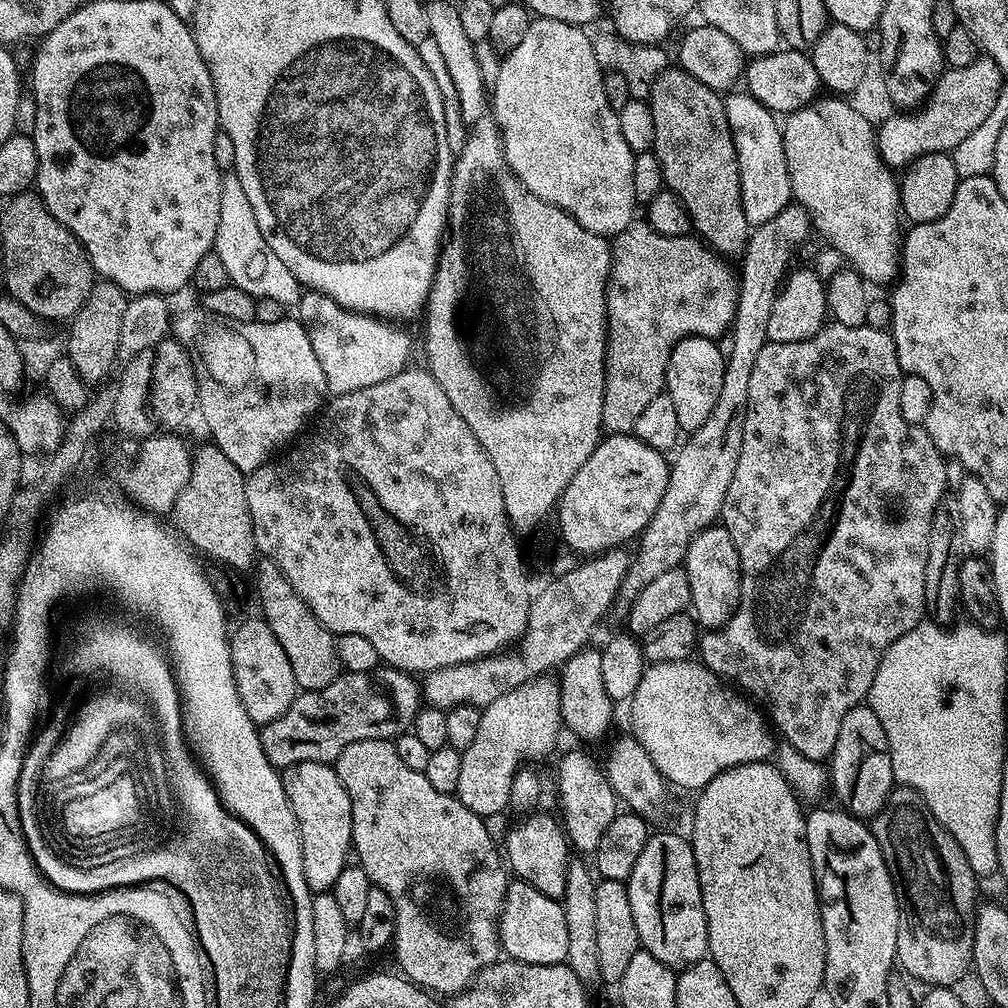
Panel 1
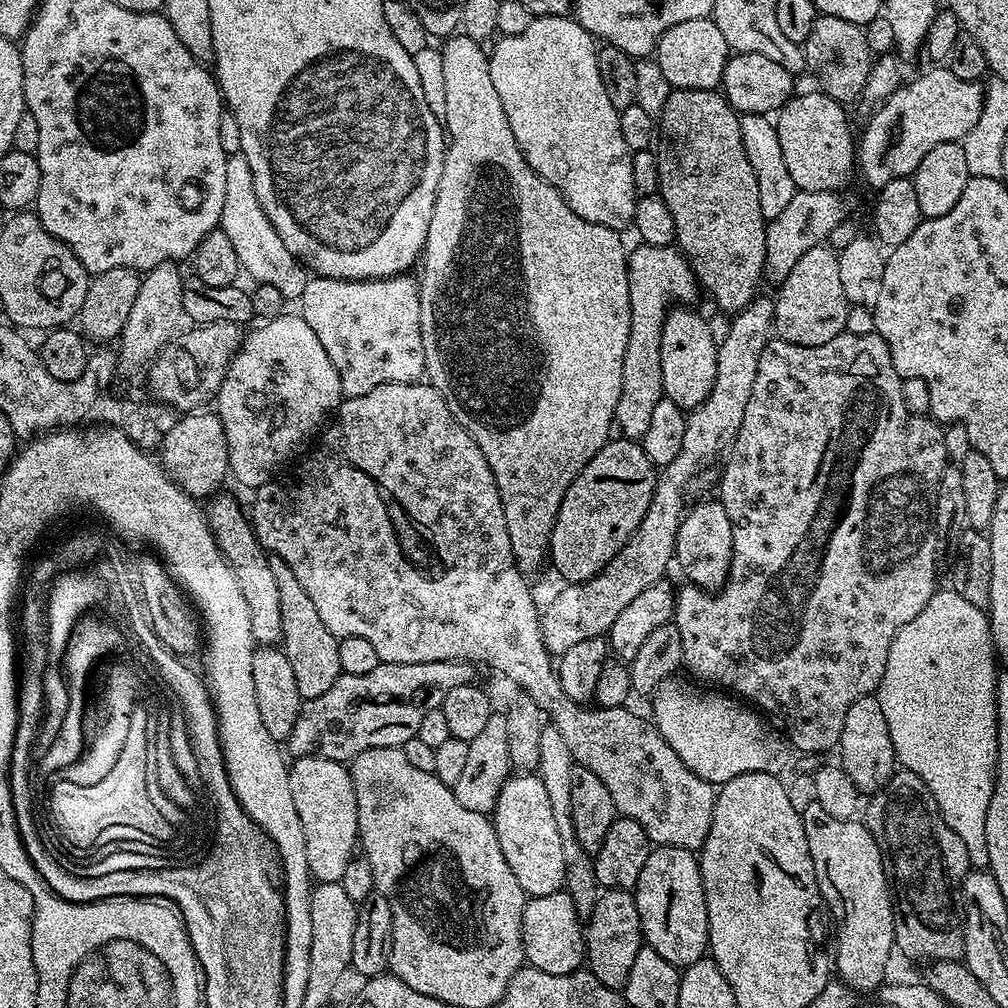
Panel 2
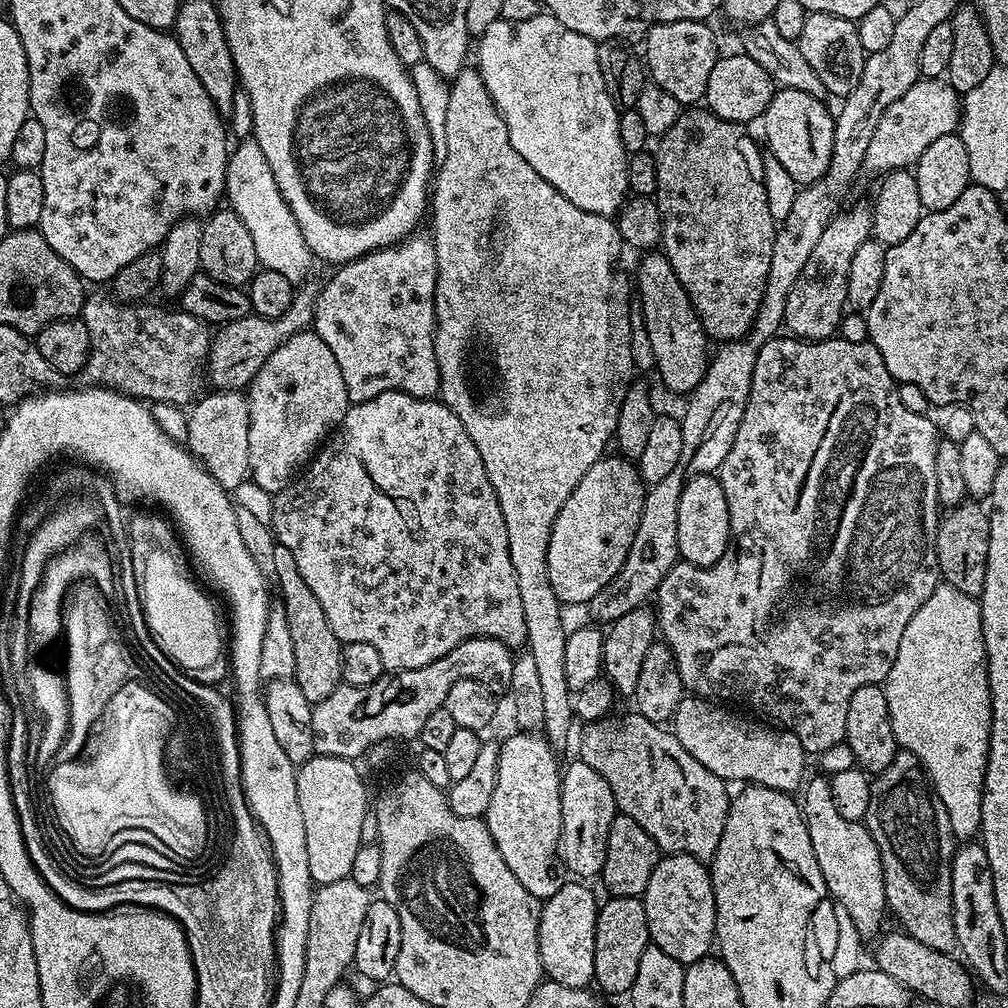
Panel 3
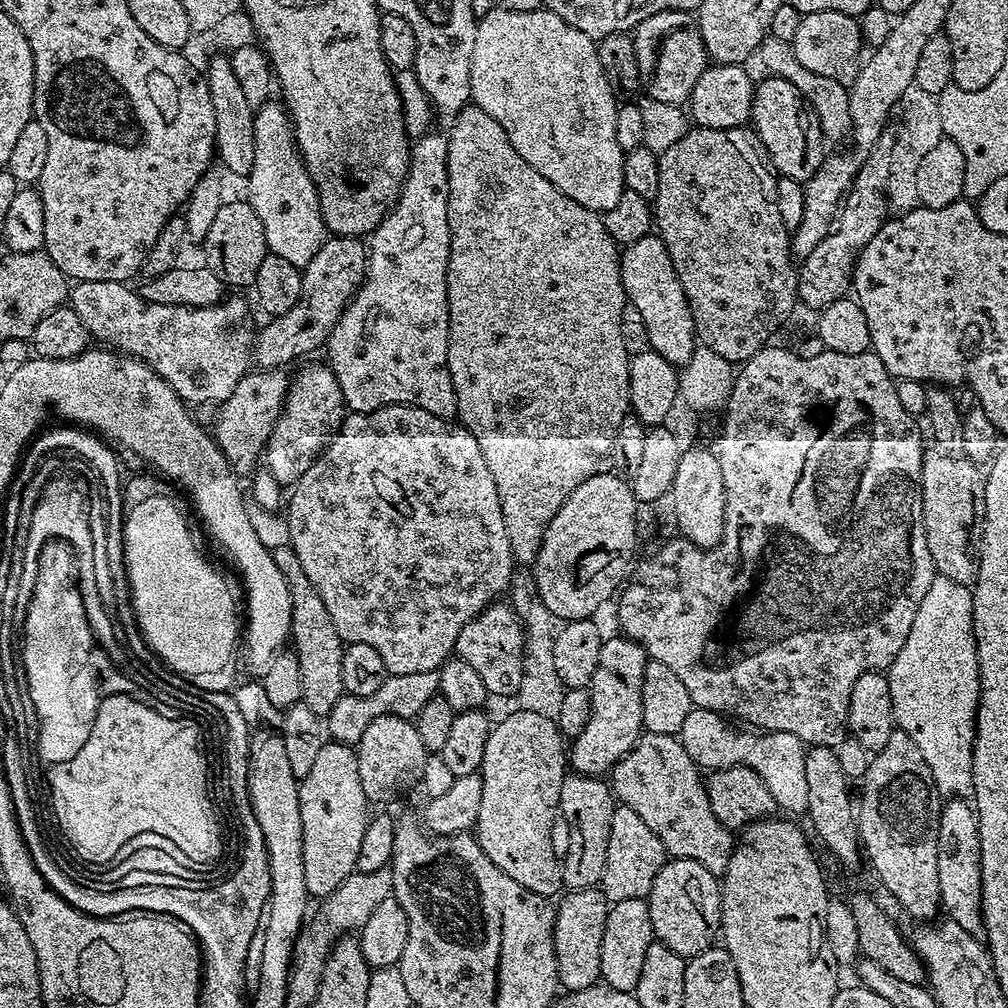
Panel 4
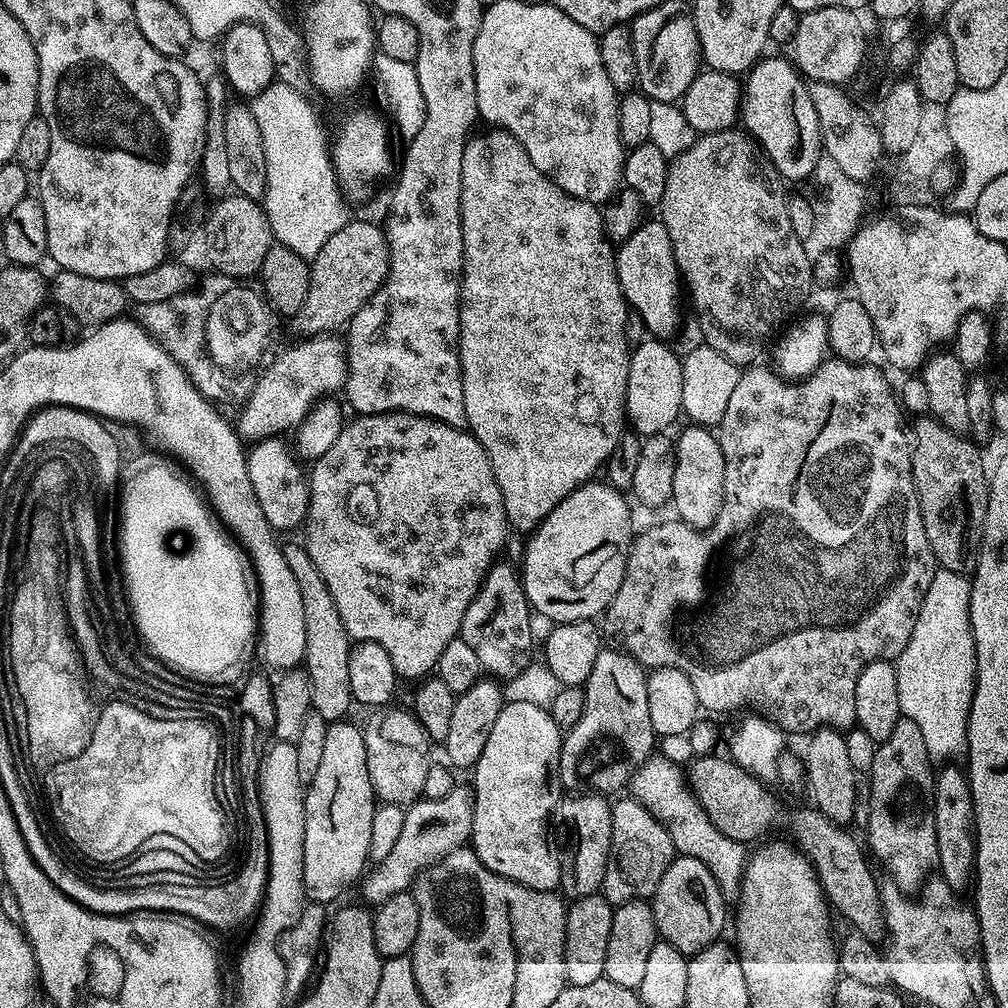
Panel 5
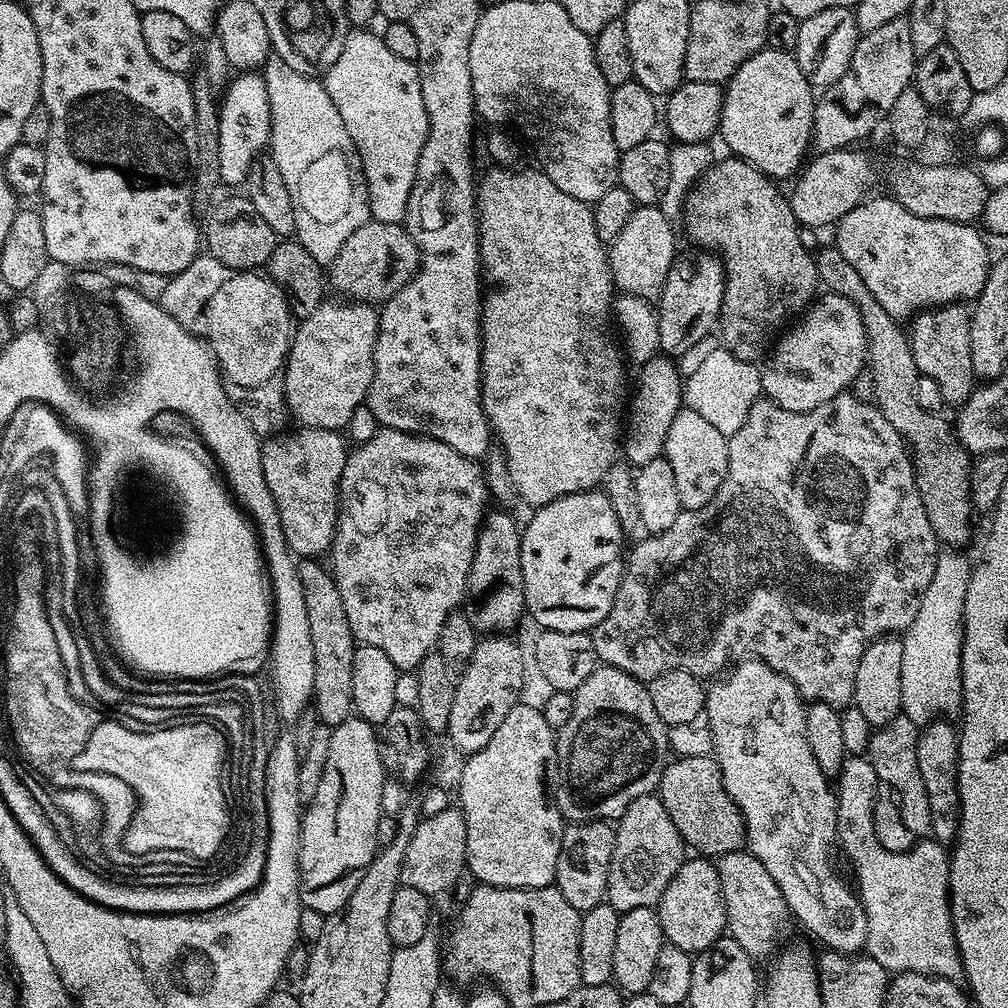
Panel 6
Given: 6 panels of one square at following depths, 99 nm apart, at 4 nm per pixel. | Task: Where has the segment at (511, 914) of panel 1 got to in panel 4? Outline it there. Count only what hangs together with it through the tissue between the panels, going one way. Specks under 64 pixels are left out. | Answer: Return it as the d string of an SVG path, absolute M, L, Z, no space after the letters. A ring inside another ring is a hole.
M599 887L577 888L564 895L559 897L556 904L554 954L556 955L556 969L560 975L559 987L565 993L569 993L586 990L600 980L602 930L606 930L606 914L610 901L604 897Z

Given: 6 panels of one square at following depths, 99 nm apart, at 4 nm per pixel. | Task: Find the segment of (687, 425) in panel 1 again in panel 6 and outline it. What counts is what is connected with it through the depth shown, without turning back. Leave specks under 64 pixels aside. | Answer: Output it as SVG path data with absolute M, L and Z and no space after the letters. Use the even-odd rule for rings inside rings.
M637 206L630 214L630 222L608 248L608 265L612 268L612 283L625 296L637 296L649 302L659 301L666 274L670 274L672 260L678 255L673 221L660 206Z

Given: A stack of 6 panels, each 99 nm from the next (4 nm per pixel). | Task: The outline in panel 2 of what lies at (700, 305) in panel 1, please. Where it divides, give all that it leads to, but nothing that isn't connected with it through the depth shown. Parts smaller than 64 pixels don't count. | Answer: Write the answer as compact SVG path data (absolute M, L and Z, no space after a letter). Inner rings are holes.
M643 242L637 243L636 249L628 252L628 285L630 286L630 338L626 346L626 358L622 366L622 394L618 398L616 407L615 427L620 428L621 437L639 441L646 434L650 426L650 418L654 414L654 406L664 396L662 386L662 326L664 320L673 305L695 305L696 295L701 295L702 289L696 280L696 275L687 256L680 251L679 247L650 246Z

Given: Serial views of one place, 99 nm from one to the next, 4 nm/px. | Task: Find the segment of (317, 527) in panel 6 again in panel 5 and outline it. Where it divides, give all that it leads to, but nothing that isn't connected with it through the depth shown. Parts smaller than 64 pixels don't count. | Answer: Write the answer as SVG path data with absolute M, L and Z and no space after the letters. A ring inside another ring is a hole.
M266 436L247 449L250 482L254 485L254 494L258 494L258 502L262 502L266 522L270 522L270 526L280 534L285 534L284 532L298 527L299 524L301 527L307 521L310 501L310 480L306 475L306 468L296 461L297 453L292 453L284 440L287 439Z

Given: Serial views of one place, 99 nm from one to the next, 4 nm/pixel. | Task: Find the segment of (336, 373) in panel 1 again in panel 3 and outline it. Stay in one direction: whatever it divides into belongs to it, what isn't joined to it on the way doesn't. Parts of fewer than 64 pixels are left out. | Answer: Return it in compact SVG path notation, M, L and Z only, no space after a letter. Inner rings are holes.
M413 234L401 240L400 243L392 245L391 248L380 248L376 252L368 252L359 256L357 260L349 260L347 264L339 265L336 272L324 288L319 289L316 297L316 314L314 317L314 330L330 346L330 354L334 354L338 361L338 370L342 370L342 382L346 382L346 394L349 405L361 404L370 398L378 398L383 392L395 392L397 390L418 396L421 398L432 398L440 391L440 375L438 374L438 360L434 354L434 334L436 333L436 315L434 314L434 290L436 289L436 247L432 244L431 235Z

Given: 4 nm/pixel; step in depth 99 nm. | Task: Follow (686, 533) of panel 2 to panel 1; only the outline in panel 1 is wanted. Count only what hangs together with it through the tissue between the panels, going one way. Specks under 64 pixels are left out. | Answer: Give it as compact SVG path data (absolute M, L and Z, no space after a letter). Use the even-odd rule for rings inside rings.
M722 526L703 528L690 542L682 567L690 582L690 608L699 627L704 630L723 628L740 603L740 559L734 538L730 538Z

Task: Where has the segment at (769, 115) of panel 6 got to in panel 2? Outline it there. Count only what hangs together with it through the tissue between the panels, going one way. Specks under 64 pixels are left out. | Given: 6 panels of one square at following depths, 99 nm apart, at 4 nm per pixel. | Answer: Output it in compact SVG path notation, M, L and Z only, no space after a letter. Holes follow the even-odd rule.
M813 90L805 96L793 95L780 109L774 123L778 143L786 160L786 170L802 192L835 192L851 178L858 164L858 140L852 137L845 105L825 92Z

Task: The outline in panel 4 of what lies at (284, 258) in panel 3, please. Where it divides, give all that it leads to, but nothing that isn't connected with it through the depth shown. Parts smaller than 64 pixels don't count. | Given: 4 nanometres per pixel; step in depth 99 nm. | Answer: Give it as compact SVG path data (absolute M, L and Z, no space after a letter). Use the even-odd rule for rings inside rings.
M267 102L255 109L255 113L254 166L246 177L246 199L262 221L262 230L266 230L269 253L286 258L286 262L301 269L318 254L326 239L316 184L300 156L292 122L283 103Z

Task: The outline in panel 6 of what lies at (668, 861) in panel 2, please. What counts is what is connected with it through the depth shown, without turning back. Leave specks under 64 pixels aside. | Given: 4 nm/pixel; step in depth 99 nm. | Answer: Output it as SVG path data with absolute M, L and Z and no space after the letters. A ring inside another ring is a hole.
M708 858L696 859L685 859L658 905L665 941L689 954L706 950L726 932L726 910L716 865Z

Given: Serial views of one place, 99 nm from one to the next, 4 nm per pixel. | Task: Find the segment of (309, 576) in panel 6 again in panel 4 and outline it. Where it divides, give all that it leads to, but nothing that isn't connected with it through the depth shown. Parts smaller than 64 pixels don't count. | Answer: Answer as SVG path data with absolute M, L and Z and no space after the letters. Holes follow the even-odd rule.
M283 543L272 548L272 557L290 586L292 599L290 644L302 670L302 702L310 706L310 710L314 710L316 716L326 718L330 710L334 710L340 697L345 695L342 682L342 654L346 645L338 630L334 630L334 622L330 618L330 610L326 610L326 602L322 602L318 590L310 586L310 578L306 578L306 570L302 570L298 554L294 554L291 543Z

